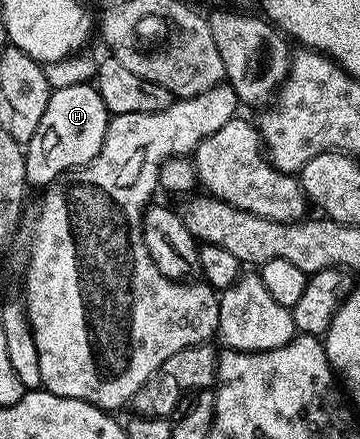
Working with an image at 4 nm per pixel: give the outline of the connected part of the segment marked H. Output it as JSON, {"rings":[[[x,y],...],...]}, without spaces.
{"rings":[[[92,83],[52,89],[47,110],[43,110],[43,118],[39,118],[39,130],[35,130],[28,144],[24,145],[26,185],[30,189],[44,189],[66,172],[91,163],[103,146],[110,119],[103,98]]]}

